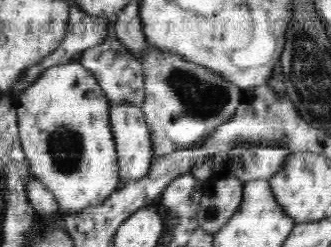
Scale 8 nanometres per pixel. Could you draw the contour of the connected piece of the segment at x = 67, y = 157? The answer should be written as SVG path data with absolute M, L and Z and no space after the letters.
M78 60L72 61L39 73L19 98L18 133L31 174L55 195L59 206L57 216L65 218L79 214L89 206L101 206L123 183L109 122L109 108L113 103L109 102L95 77Z

